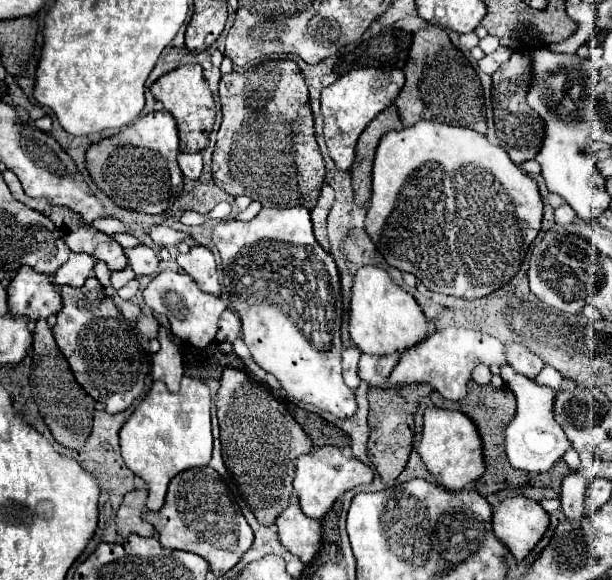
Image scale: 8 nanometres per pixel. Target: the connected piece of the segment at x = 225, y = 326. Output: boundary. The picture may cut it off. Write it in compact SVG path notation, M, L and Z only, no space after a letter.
M227 309L221 319L219 319L219 331L217 331L217 341L229 341L233 343L241 335L241 319L235 311Z

